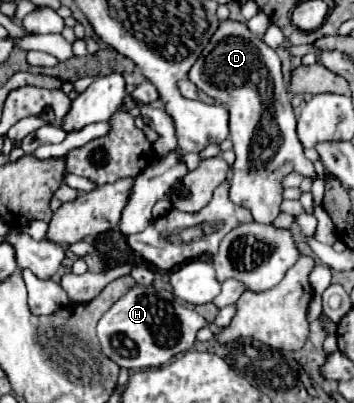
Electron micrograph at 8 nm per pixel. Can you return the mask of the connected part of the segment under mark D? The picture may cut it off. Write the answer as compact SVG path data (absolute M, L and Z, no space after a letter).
M223 20L211 36L209 46L205 46L193 64L189 80L229 110L231 140L237 154L229 190L231 200L249 208L255 222L271 224L279 214L283 192L281 178L289 172L297 172L311 180L317 178L313 162L305 158L295 132L293 106L283 82L277 52L249 32L245 22Z

